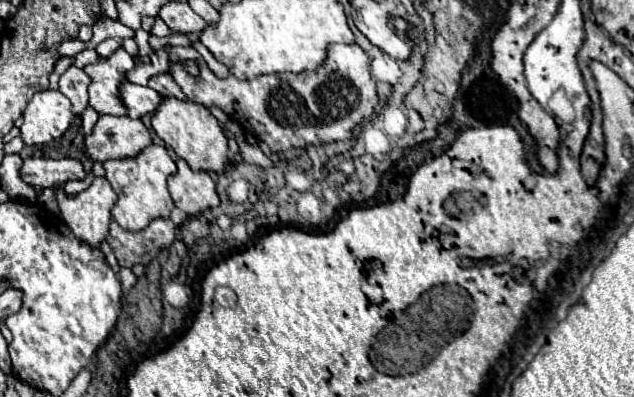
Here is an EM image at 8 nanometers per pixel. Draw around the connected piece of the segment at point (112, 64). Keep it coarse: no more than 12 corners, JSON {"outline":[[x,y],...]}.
{"outline":[[117,48],[87,64],[89,104],[99,114],[125,114],[119,84],[135,60]]}

